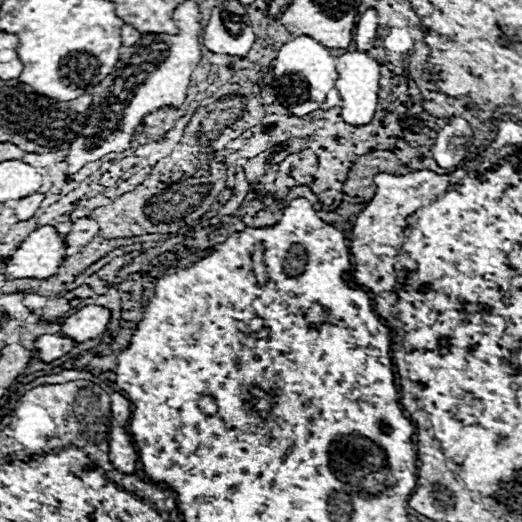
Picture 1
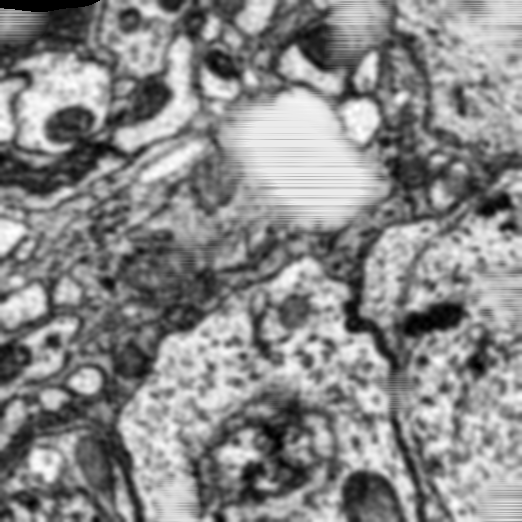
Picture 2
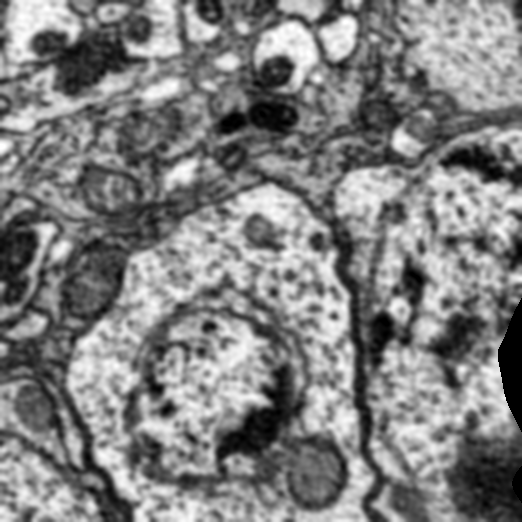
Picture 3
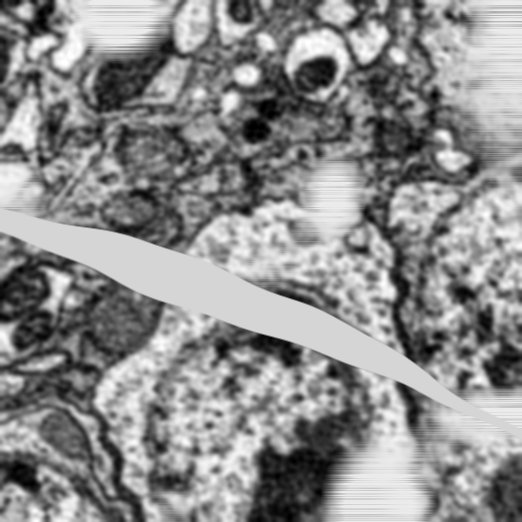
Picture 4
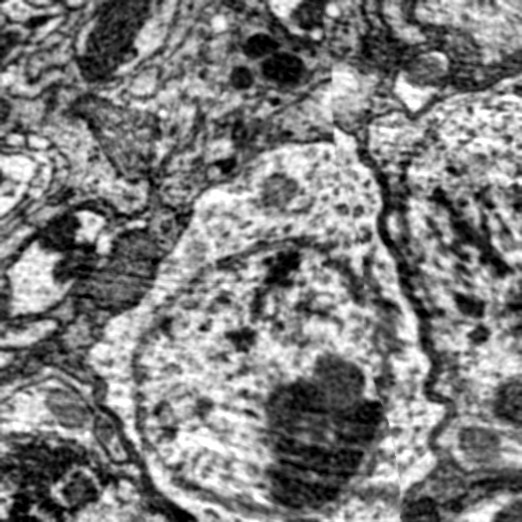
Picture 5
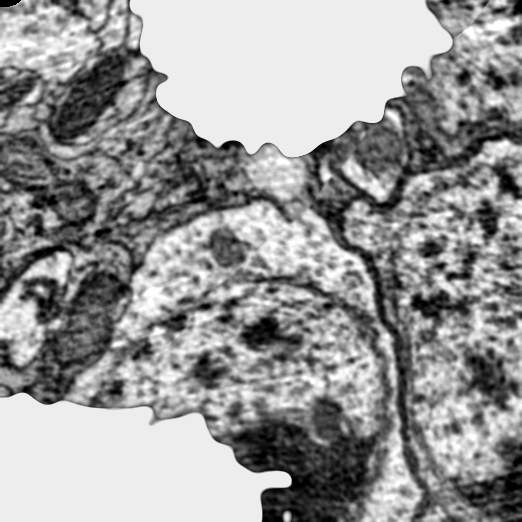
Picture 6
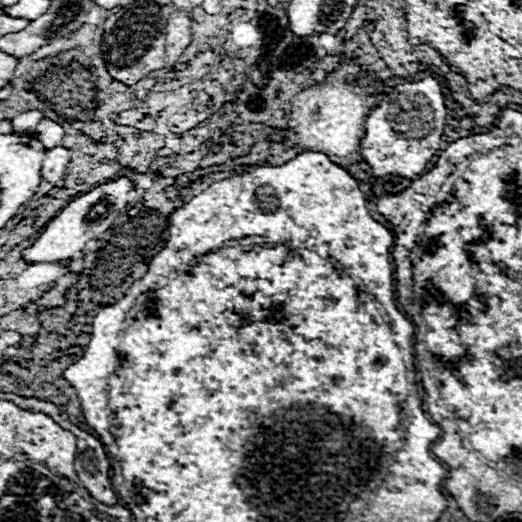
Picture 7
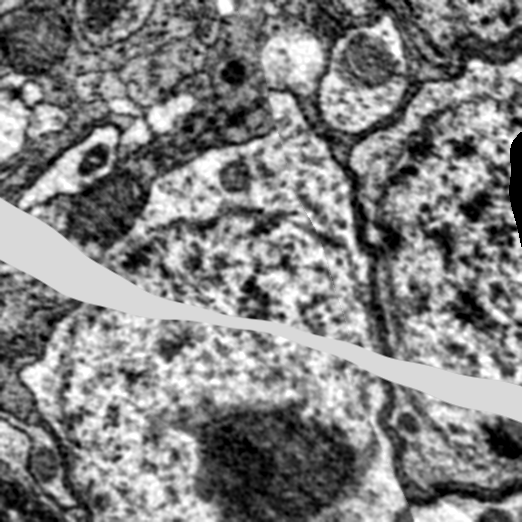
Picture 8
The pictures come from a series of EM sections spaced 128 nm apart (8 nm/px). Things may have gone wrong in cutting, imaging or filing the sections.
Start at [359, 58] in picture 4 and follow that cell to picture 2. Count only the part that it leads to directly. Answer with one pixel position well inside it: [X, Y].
[361, 116]

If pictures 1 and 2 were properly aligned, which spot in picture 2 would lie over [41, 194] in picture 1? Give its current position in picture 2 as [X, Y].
[34, 245]

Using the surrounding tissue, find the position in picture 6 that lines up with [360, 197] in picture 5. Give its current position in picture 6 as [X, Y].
[348, 284]

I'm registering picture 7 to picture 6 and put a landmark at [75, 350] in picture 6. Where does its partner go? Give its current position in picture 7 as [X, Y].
[105, 293]

